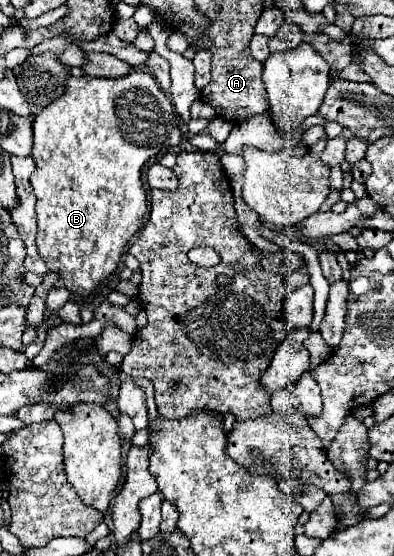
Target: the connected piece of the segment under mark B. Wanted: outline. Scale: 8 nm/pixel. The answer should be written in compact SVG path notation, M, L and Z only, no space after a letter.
M138 68L122 78L70 76L64 94L36 114L32 146L36 172L30 176L30 184L38 198L36 244L46 266L60 274L56 286L64 286L74 294L86 296L118 268L124 246L138 232L146 214L142 168L150 158L168 152L180 142L180 118L172 100L156 84L152 74Z

